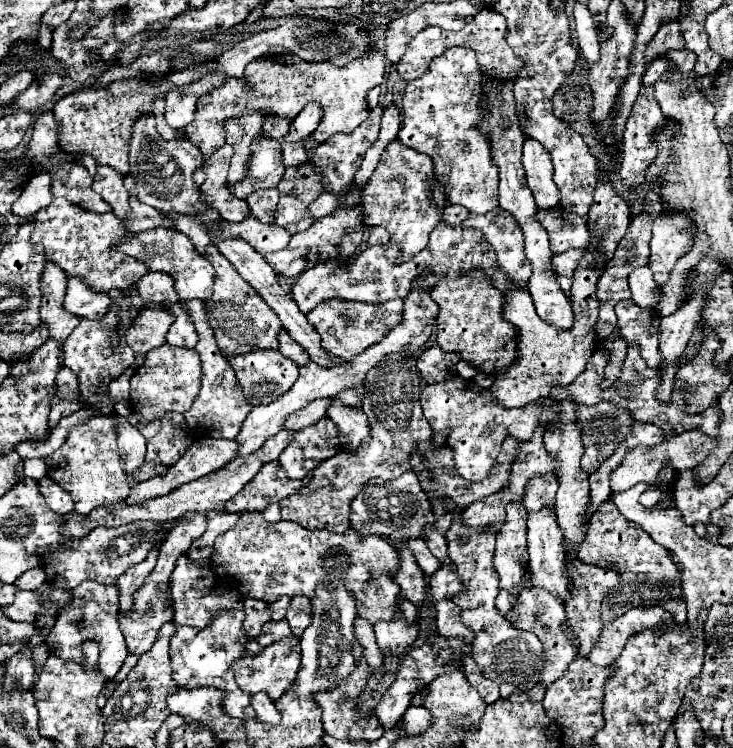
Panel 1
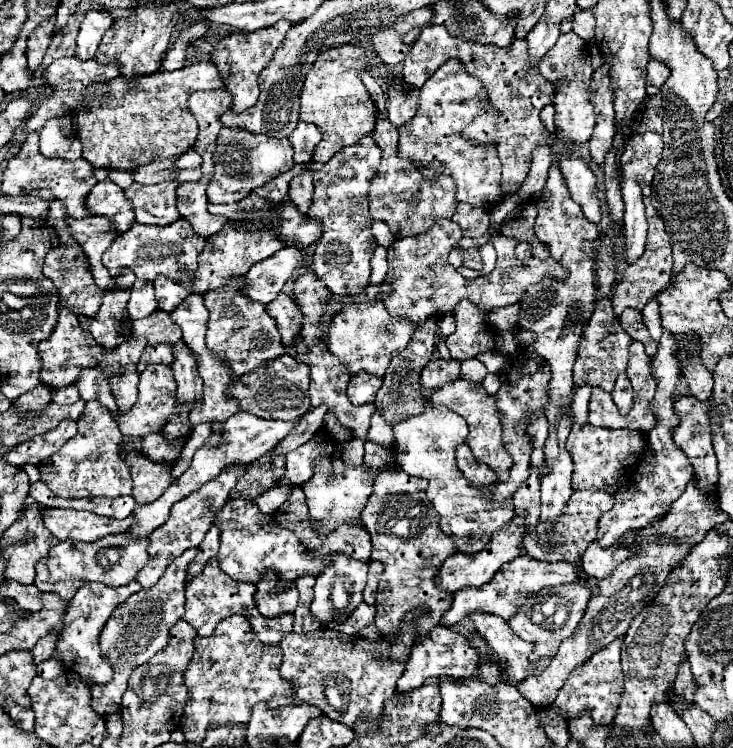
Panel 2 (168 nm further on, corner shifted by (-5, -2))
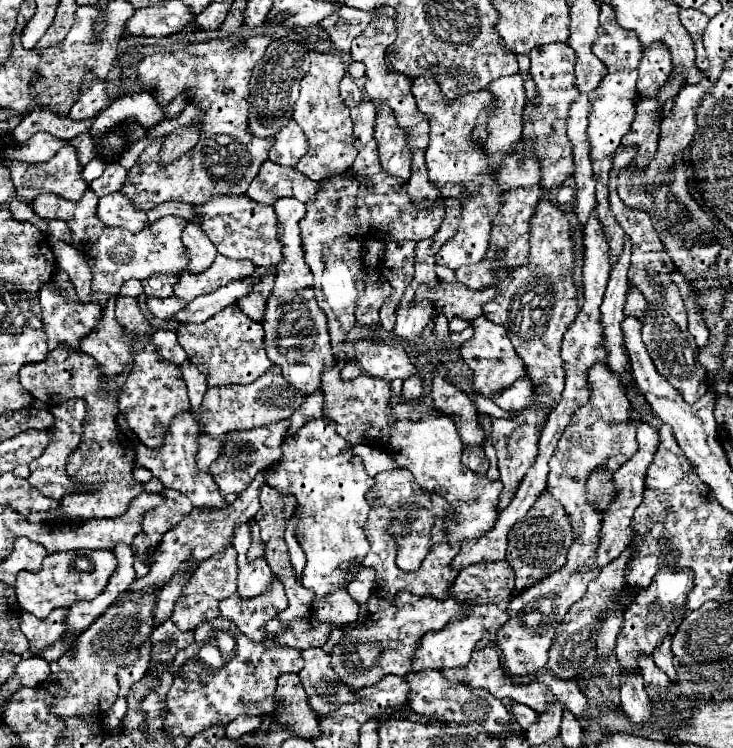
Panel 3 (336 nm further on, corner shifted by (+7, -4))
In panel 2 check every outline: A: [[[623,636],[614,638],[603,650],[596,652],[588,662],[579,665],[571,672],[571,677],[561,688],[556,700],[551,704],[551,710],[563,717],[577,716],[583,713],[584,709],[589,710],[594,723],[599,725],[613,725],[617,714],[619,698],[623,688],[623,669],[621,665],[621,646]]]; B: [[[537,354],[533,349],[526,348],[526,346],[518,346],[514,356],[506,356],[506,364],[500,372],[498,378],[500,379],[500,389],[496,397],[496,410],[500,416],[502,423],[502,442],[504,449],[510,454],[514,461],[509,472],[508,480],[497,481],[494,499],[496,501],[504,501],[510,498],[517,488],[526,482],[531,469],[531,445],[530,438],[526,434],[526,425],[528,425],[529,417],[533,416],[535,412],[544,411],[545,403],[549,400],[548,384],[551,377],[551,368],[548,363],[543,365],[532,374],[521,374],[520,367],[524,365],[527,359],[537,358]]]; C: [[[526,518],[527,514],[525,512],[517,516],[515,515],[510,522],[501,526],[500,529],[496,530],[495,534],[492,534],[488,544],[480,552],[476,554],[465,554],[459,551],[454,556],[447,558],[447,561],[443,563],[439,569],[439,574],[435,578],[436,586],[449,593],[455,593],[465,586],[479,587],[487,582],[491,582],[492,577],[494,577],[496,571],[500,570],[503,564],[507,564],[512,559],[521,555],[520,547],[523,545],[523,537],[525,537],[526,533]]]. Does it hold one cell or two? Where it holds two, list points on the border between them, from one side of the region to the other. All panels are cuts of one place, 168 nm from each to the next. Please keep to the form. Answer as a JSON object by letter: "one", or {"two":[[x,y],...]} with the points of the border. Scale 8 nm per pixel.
{"A":"one","B":"one","C":"one"}

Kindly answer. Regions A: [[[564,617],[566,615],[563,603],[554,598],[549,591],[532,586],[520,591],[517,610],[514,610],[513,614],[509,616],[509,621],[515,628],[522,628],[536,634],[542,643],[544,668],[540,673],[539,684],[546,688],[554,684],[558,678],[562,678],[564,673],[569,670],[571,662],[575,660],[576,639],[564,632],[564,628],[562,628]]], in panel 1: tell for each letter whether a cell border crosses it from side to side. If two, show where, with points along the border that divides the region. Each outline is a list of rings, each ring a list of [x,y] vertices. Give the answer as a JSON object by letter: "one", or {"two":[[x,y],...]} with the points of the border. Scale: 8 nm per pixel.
{"A":"one"}

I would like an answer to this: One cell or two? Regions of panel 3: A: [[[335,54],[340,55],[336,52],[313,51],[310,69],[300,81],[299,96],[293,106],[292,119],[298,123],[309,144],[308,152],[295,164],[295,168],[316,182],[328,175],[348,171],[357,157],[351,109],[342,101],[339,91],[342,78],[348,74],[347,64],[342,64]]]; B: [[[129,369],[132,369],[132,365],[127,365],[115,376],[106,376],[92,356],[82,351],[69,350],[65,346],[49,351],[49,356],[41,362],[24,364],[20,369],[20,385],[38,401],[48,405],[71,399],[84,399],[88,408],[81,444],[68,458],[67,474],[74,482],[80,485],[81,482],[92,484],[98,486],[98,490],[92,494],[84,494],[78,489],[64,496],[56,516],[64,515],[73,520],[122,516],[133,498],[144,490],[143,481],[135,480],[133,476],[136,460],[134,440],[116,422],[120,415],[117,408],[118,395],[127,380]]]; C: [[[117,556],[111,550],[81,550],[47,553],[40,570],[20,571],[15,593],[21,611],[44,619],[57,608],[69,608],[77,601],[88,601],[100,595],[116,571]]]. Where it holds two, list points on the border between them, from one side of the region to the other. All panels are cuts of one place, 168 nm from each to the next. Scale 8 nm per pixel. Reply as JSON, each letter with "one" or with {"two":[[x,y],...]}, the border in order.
{"A":"one","B":"one","C":"one"}

